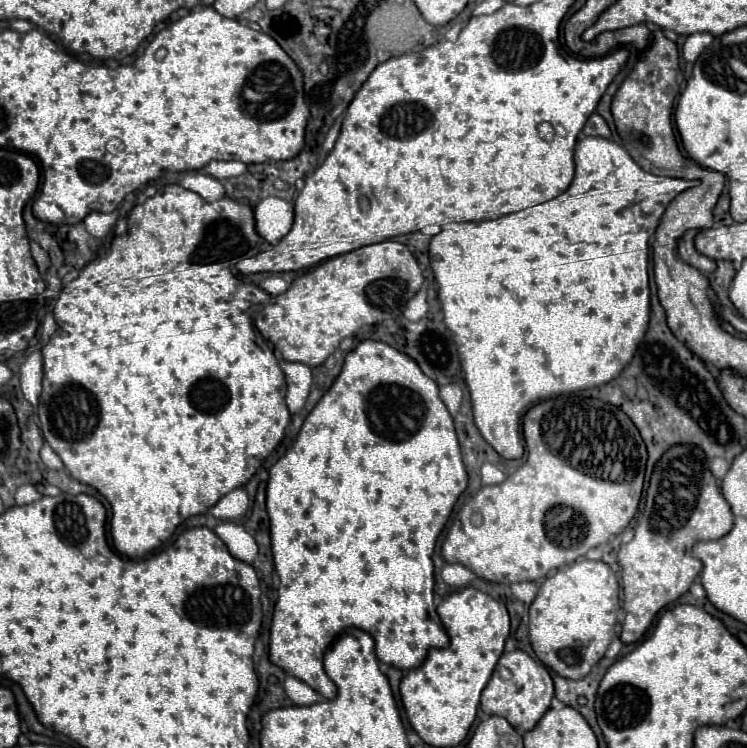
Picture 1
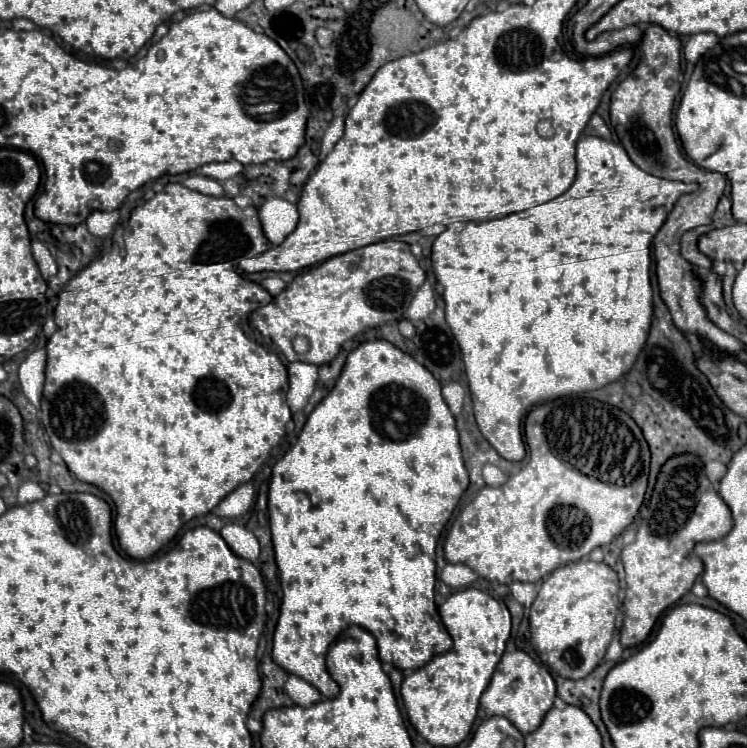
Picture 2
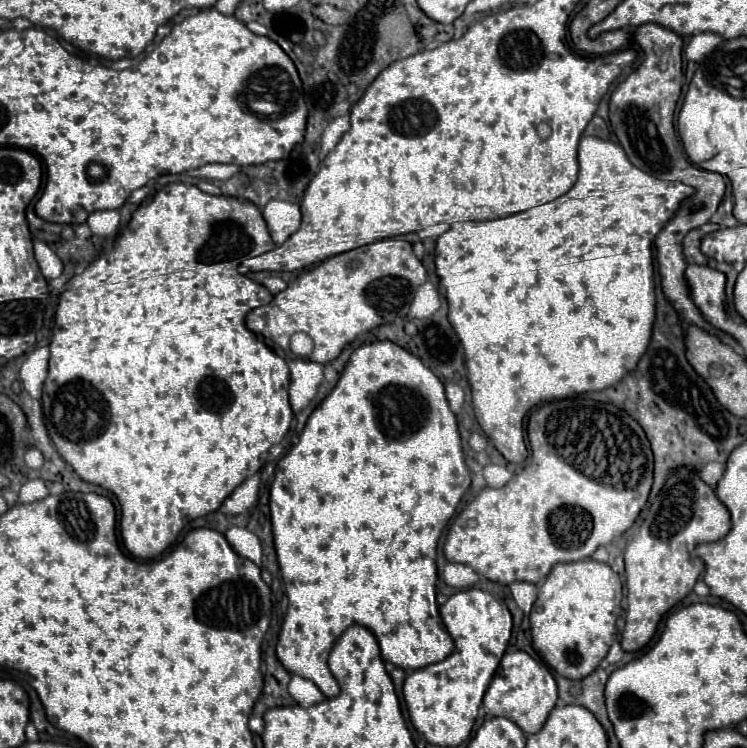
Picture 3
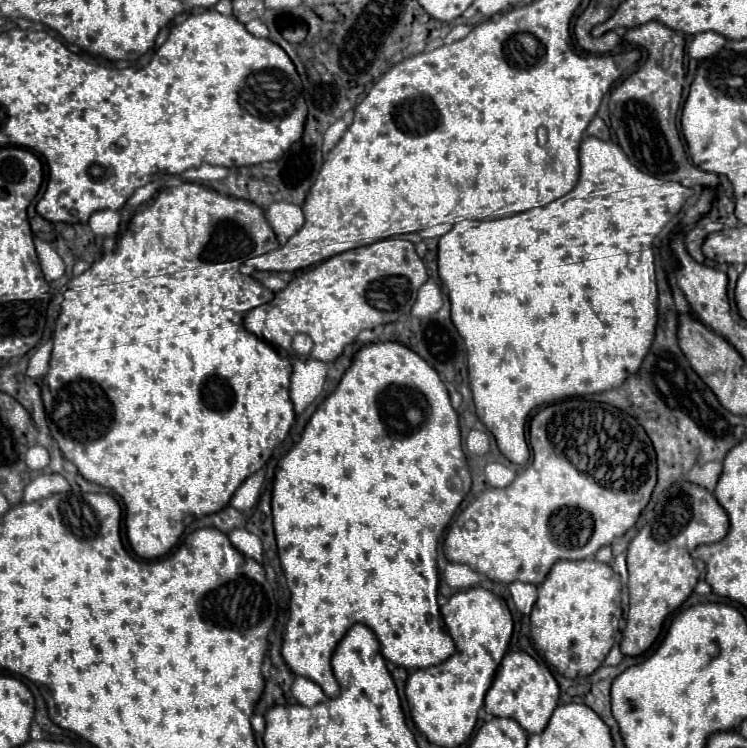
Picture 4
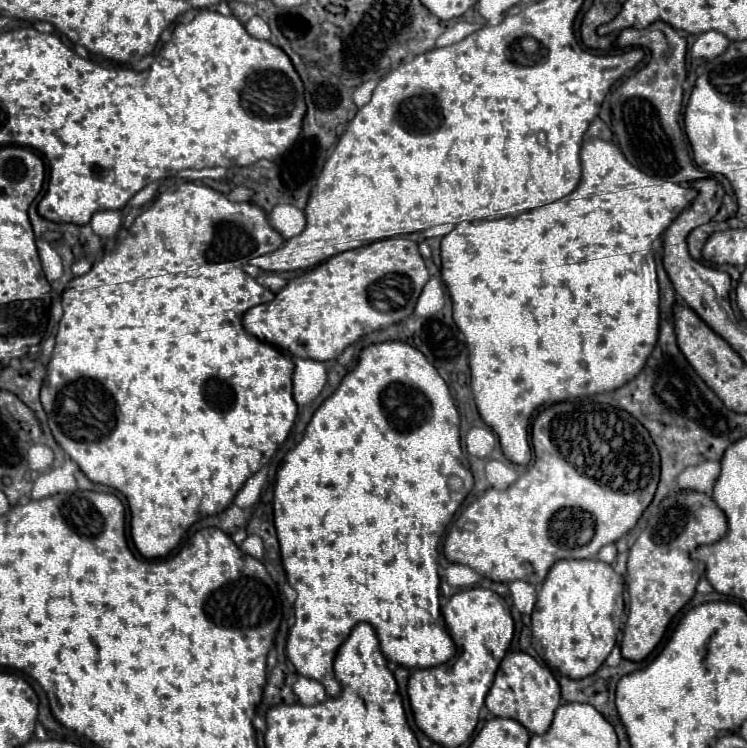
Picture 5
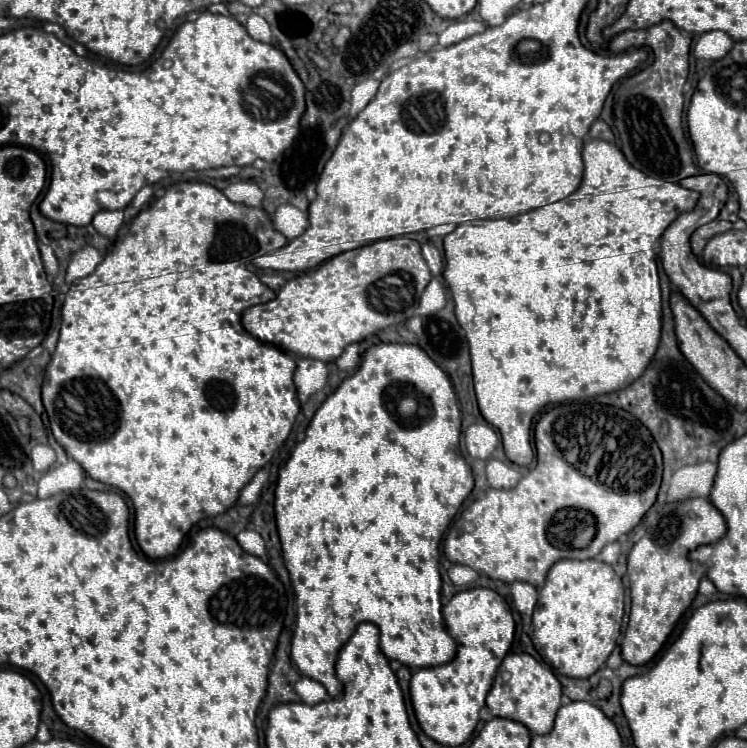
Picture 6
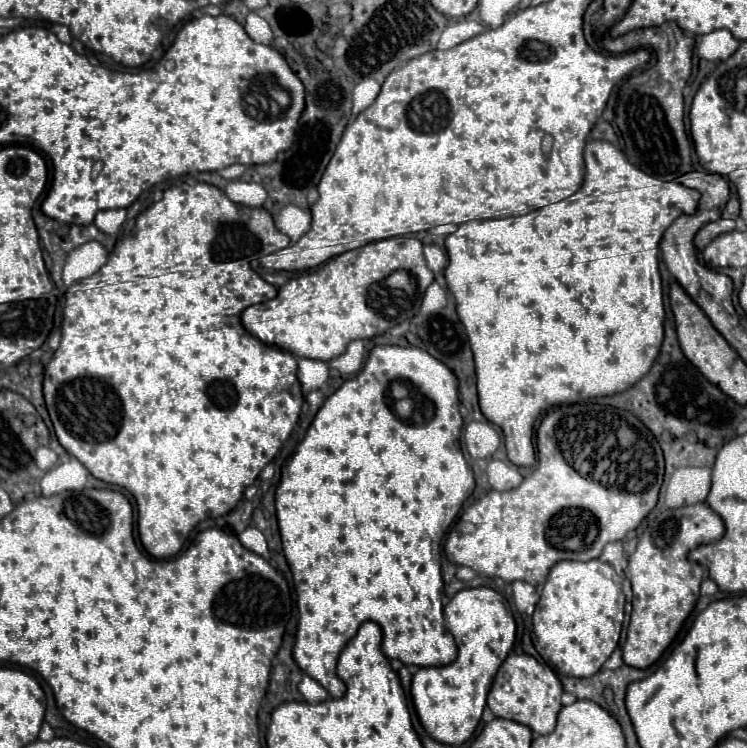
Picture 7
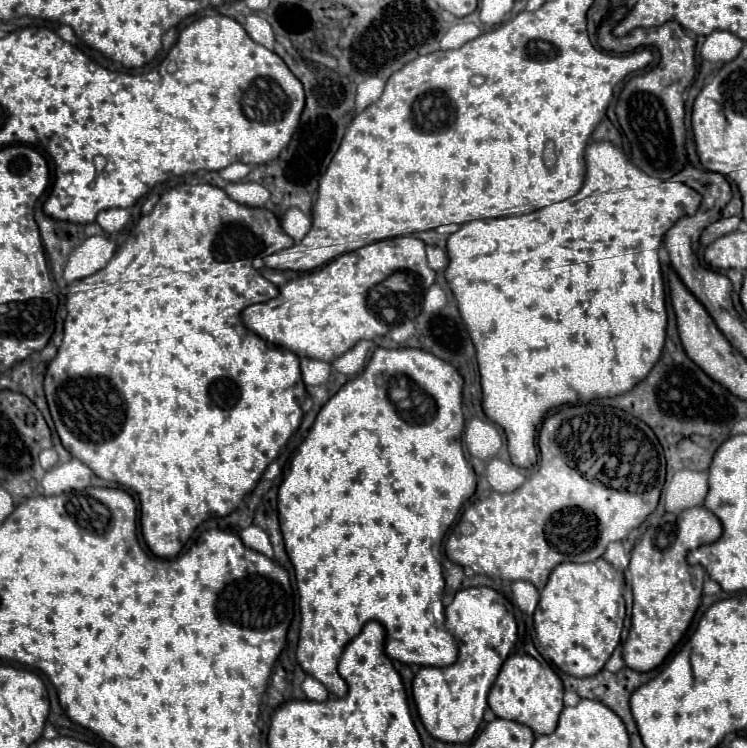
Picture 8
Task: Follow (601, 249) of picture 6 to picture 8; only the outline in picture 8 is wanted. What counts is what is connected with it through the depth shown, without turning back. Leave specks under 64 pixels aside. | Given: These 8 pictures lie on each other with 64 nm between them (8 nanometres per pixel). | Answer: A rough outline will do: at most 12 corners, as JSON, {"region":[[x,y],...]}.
{"region":[[586,146],[582,190],[448,238],[482,408],[550,408],[666,340],[658,250],[700,194]]}

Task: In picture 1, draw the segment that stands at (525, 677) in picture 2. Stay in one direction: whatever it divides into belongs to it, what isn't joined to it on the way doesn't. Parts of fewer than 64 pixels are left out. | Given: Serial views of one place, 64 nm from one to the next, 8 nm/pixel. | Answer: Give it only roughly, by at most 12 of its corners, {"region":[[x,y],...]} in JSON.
{"region":[[500,656],[480,708],[528,732],[554,698],[546,666]]}

